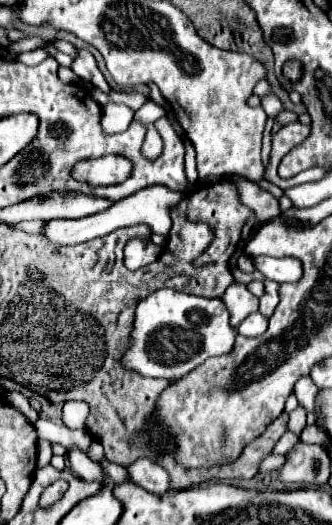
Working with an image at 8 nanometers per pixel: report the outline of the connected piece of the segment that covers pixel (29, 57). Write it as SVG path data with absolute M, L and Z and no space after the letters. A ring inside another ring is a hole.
M31 50L31 52L21 52L19 54L19 58L17 60L21 60L21 62L25 62L25 64L37 64L37 62L43 62L47 58L47 52L43 52L43 50Z

